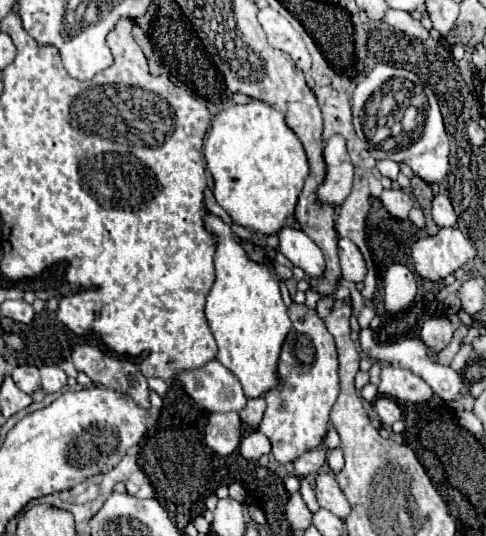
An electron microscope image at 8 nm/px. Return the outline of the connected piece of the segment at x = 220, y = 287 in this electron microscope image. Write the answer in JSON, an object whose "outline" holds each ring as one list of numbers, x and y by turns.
{"outline":[[209,214,205,218,205,226,219,234,215,254,217,280,205,304,207,322,219,346,217,360,237,376,247,398,263,398,267,392,279,386,277,362,285,336,291,330,291,320,287,306,281,300,279,282,265,264,251,262,245,256,243,248,235,242,235,236,225,222]]}

